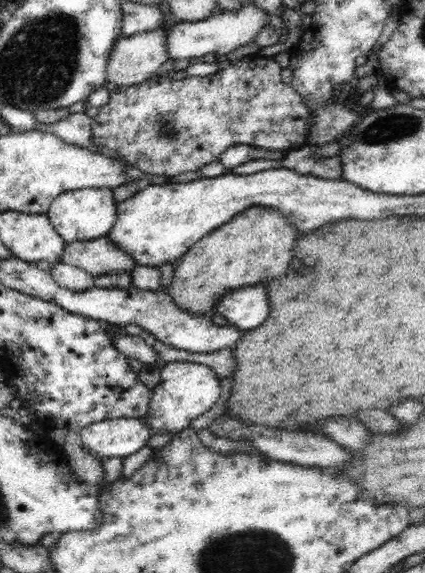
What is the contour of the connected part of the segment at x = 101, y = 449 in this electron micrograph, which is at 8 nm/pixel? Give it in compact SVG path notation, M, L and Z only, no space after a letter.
M118 418L95 422L80 430L80 434L82 446L88 448L89 452L96 452L101 458L121 457L122 459L145 447L152 435L147 421L138 418Z

